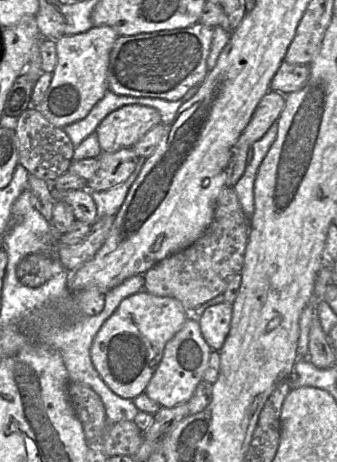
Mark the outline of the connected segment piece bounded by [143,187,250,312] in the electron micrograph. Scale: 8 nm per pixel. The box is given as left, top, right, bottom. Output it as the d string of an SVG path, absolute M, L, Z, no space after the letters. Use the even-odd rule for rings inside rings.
M224 187L214 217L204 234L191 246L155 264L144 276L145 291L178 300L187 312L223 294L229 281L240 273L248 243L250 218L245 216L233 187Z

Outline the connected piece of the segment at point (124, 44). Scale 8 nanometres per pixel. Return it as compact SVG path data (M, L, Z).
M200 22L184 28L140 33L132 36L118 36L110 53L108 88L118 95L161 98L175 101L186 92L199 86L208 74L207 59L210 53L213 28Z

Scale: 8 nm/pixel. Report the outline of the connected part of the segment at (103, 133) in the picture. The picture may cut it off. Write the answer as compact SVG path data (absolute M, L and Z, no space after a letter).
M129 104L108 114L98 125L95 134L103 152L116 152L133 147L153 127L161 123L155 108Z

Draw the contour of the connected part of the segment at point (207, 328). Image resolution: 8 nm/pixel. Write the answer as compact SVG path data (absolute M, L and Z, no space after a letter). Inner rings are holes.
M220 303L208 307L198 323L204 340L212 350L220 351L230 332L232 305Z

